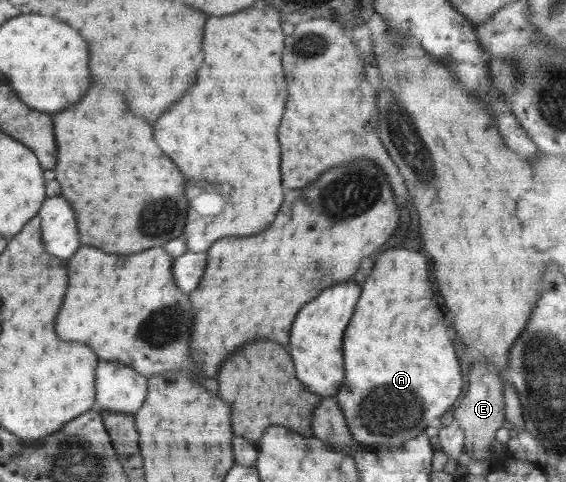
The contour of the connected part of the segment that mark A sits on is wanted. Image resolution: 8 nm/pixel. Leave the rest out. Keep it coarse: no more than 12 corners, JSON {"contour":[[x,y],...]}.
{"contour":[[379,256],[343,334],[355,445],[401,448],[463,378],[427,258]]}

